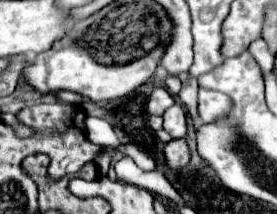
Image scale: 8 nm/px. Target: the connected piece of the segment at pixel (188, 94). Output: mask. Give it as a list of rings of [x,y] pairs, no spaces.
[[[189,77],[189,85],[185,85],[179,93],[179,101],[181,105],[187,109],[187,113],[193,119],[193,127],[197,131],[197,127],[201,125],[201,119],[197,119],[197,79]]]

